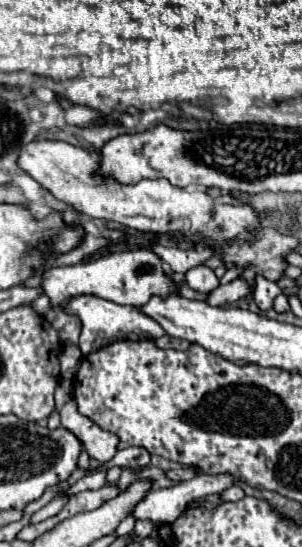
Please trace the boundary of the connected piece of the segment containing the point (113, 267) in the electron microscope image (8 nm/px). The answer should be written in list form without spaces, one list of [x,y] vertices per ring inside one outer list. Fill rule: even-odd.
[[[146,248],[136,250],[124,250],[118,254],[108,254],[100,260],[88,262],[88,264],[74,264],[66,268],[48,268],[44,274],[44,294],[50,298],[50,306],[58,308],[64,300],[74,296],[98,296],[116,304],[130,304],[130,306],[142,306],[152,296],[168,296],[176,292],[176,286],[168,278],[162,260]]]

